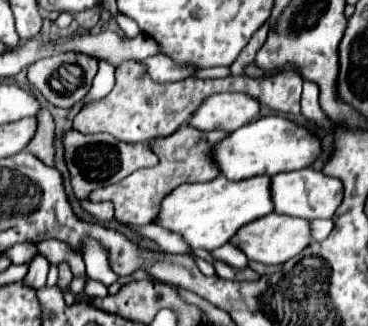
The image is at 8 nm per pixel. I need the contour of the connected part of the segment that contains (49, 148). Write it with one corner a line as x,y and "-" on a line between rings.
42,109
38,113
38,131
36,131
32,143
28,143
28,151
34,153
36,157
40,157
48,167
54,167
54,155
56,155
54,141
56,141
54,119
48,109

